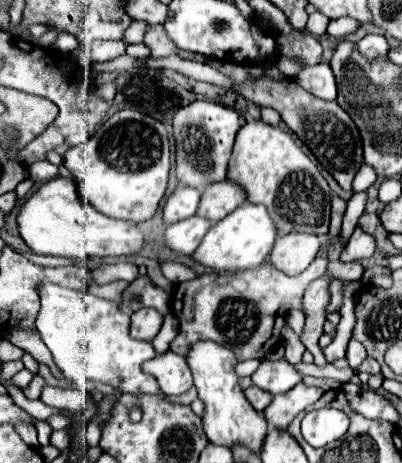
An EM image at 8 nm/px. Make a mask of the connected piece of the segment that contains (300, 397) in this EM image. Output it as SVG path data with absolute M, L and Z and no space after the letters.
M296 384L290 388L286 394L274 396L272 404L264 410L264 416L270 424L270 428L288 428L288 424L294 420L294 416L308 406L312 406L320 396L324 394L322 388L316 386L306 386L306 384Z

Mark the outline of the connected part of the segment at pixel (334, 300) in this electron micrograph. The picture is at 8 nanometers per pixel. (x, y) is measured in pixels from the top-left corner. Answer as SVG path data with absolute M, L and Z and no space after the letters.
M334 280L330 284L330 304L328 312L339 311L343 303L343 281Z

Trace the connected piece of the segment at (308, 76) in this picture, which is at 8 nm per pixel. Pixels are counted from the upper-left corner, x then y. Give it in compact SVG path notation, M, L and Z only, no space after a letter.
M328 64L308 66L300 70L300 74L296 74L292 80L296 80L296 84L304 86L305 90L312 92L318 98L324 98L324 100L336 100L337 98L335 76Z

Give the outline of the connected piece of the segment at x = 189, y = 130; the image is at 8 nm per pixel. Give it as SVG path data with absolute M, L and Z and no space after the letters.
M196 100L176 112L176 116L172 118L172 128L174 128L174 140L176 140L178 182L182 182L184 186L202 190L208 184L214 184L226 178L234 138L240 128L240 116L234 108L208 102L208 100Z

